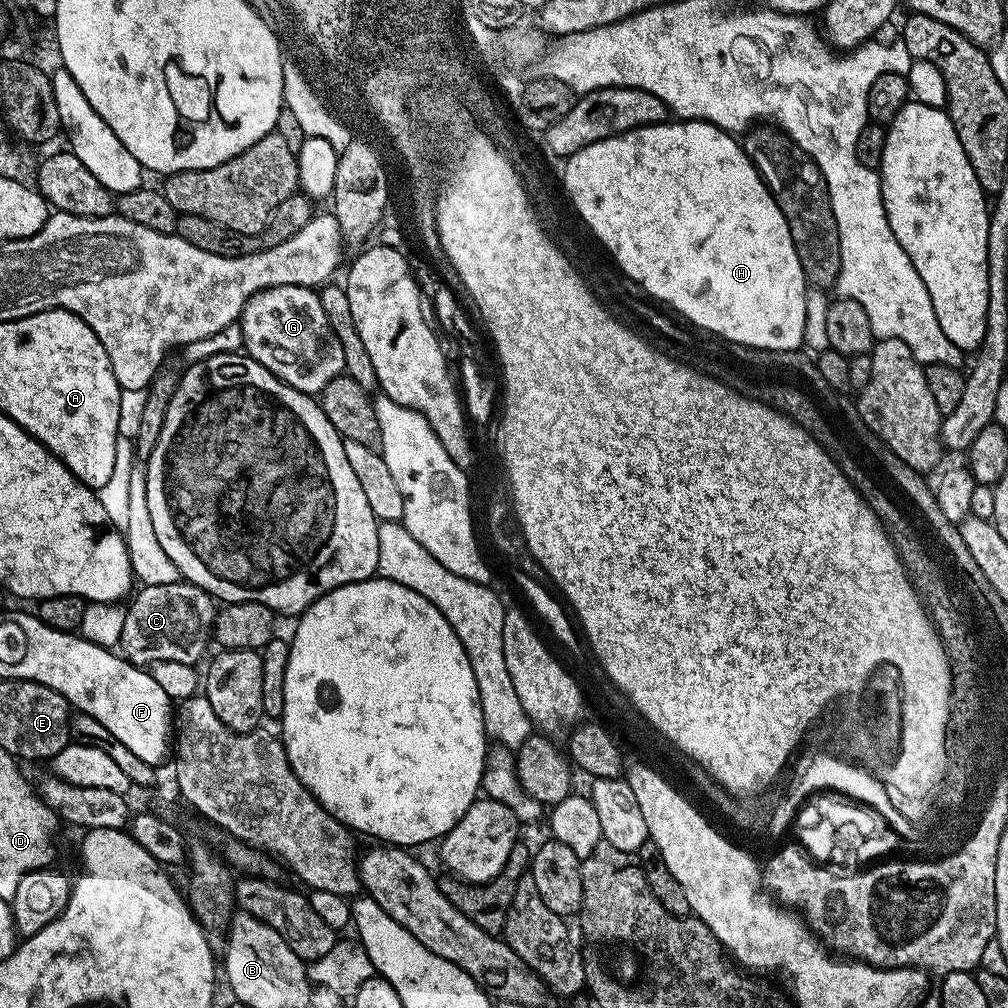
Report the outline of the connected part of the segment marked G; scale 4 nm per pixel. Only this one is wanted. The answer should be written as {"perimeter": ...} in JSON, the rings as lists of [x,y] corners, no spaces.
{"perimeter":[[[291,284],[259,291],[258,294],[252,295],[247,300],[238,326],[242,328],[247,355],[252,356],[260,365],[274,373],[284,384],[288,384],[299,392],[311,396],[317,395],[334,377],[345,371],[345,355],[342,351],[342,344],[338,341],[332,328],[328,326],[320,295],[313,288]]]}

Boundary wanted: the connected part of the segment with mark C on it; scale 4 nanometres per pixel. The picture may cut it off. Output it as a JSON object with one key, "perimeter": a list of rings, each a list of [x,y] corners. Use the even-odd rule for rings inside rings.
{"perimeter":[[[187,582],[143,585],[135,593],[136,601],[127,605],[126,622],[118,645],[124,659],[132,664],[151,666],[158,662],[186,662],[193,666],[205,659],[204,651],[214,632],[217,605],[213,597]],[[204,656],[204,657],[203,657]]]}

